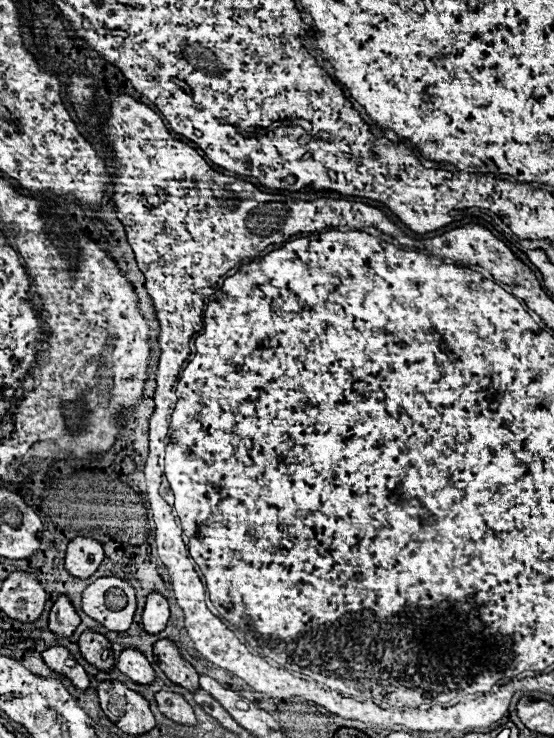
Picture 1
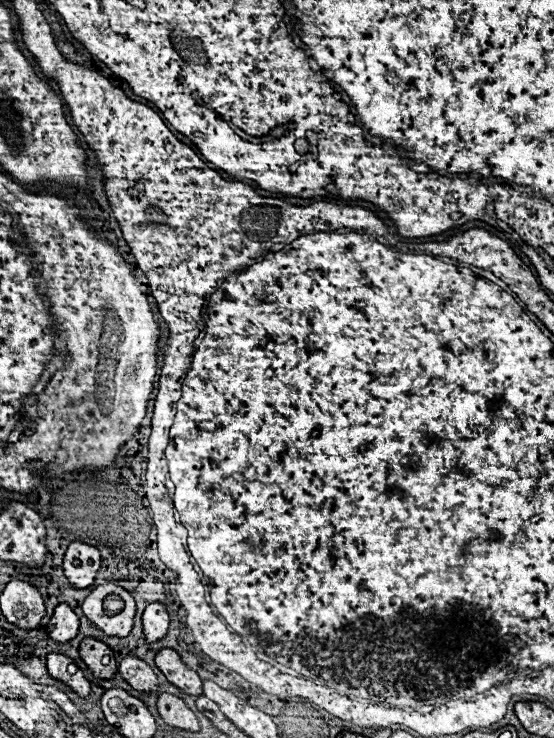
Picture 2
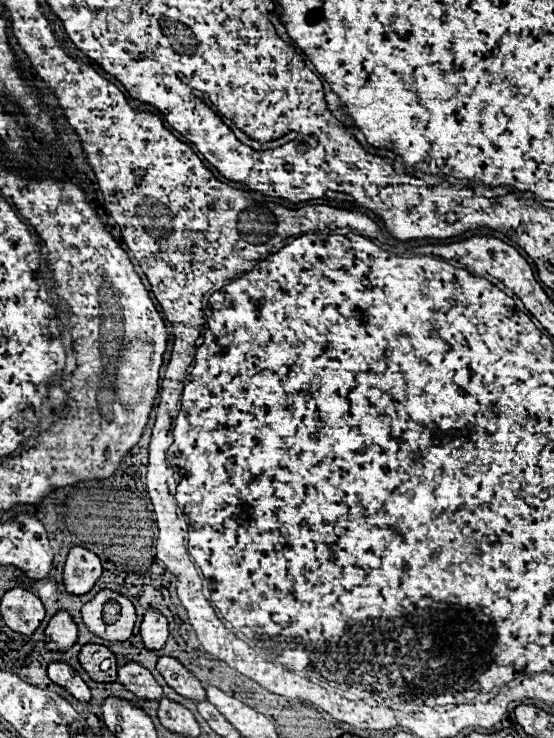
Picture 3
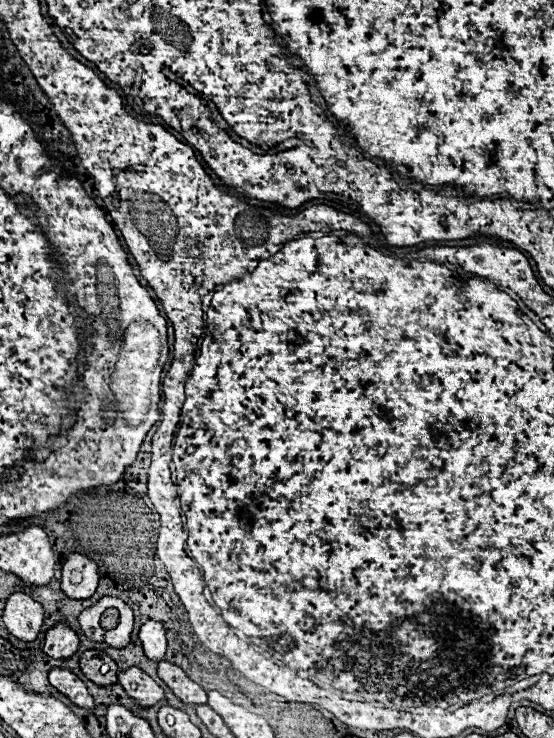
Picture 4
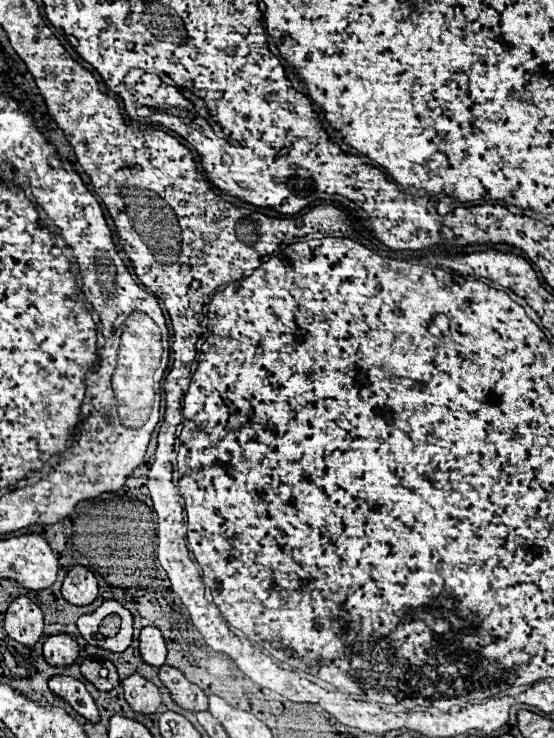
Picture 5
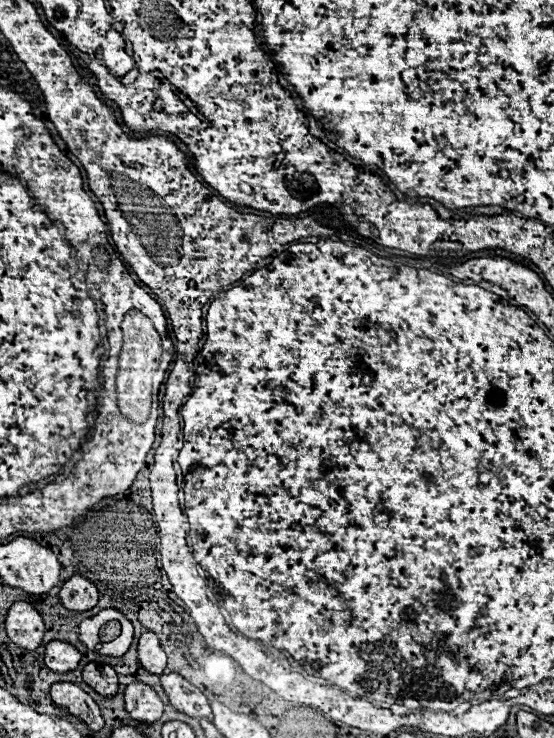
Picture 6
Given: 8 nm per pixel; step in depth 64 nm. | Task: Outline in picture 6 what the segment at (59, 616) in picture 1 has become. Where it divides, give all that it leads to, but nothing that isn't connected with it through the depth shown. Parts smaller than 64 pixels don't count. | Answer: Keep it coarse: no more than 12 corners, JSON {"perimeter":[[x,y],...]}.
{"perimeter":[[54,640],[44,662],[56,674],[76,670],[82,654],[72,644]]}

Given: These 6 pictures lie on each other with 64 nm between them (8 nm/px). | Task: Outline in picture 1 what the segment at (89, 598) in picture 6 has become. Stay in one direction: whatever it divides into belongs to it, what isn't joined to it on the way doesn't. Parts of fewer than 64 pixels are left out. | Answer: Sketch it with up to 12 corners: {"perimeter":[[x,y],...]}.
{"perimeter":[[74,538],[64,566],[86,580],[98,570],[104,548],[98,540]]}

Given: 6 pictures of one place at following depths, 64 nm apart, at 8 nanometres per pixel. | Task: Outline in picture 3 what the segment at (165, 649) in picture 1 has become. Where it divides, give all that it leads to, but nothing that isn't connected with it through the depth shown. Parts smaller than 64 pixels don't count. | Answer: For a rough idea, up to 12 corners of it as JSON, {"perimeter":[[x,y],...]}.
{"perimeter":[[176,658],[156,668],[168,686],[194,702],[206,700],[202,684]]}

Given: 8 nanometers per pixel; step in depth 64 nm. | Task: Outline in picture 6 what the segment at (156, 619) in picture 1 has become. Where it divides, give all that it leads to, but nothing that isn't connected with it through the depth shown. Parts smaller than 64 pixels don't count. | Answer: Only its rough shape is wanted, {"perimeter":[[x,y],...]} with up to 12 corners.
{"perimeter":[[154,632],[138,640],[138,660],[150,674],[162,674],[166,654]]}

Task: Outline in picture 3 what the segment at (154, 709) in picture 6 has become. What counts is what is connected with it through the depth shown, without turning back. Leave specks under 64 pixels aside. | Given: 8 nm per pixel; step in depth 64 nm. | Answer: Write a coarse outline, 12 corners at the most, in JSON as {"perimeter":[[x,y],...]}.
{"perimeter":[[136,662],[118,670],[118,682],[142,700],[160,700],[162,688]]}

